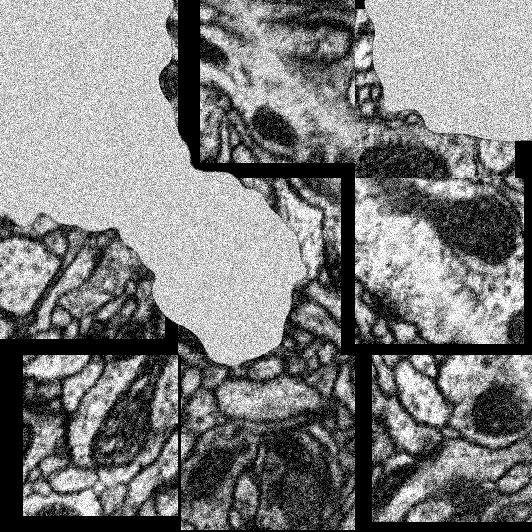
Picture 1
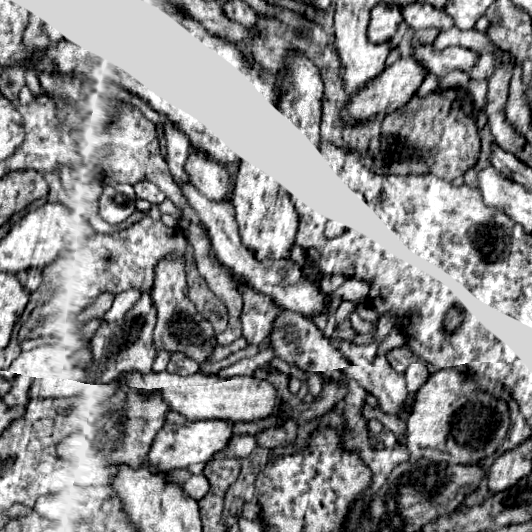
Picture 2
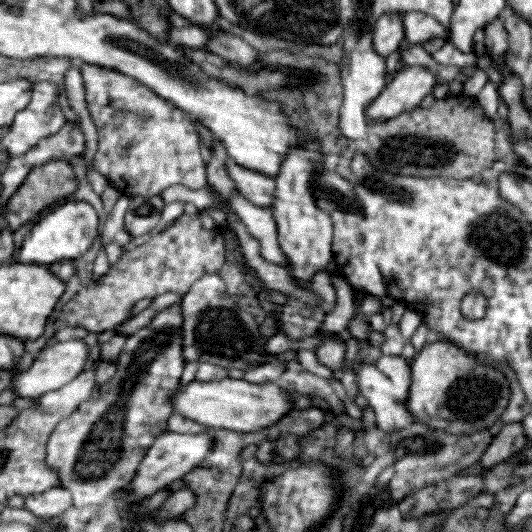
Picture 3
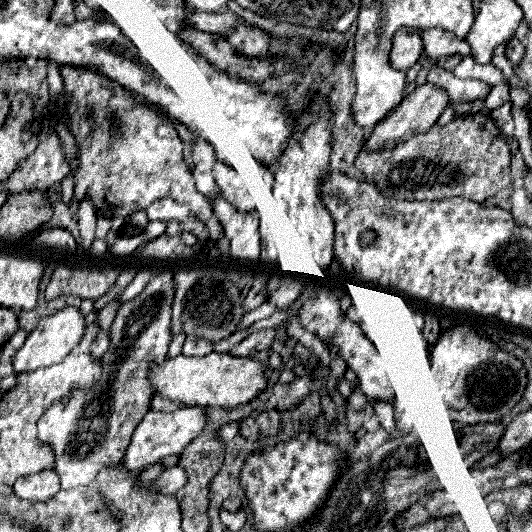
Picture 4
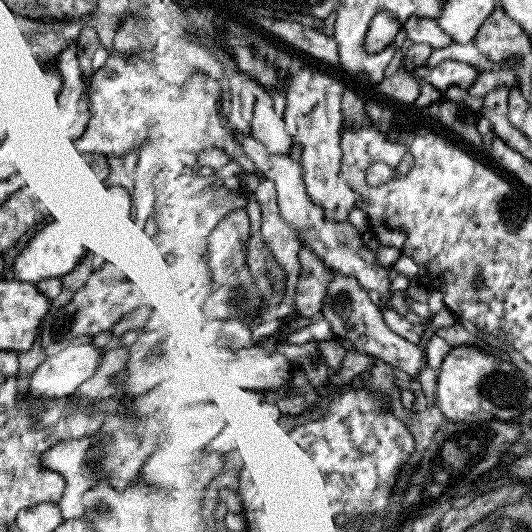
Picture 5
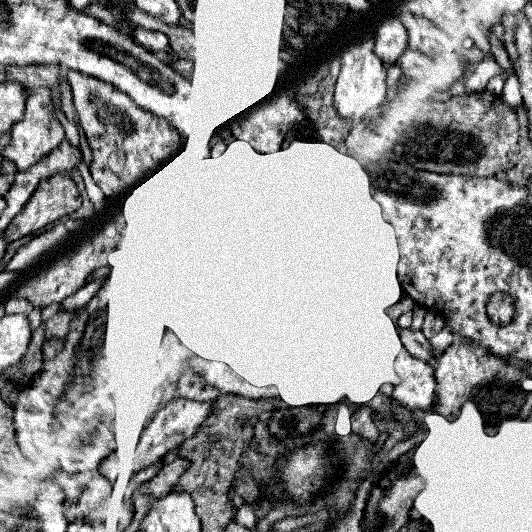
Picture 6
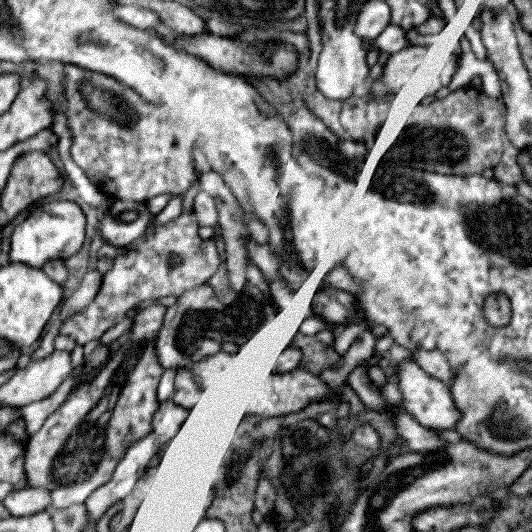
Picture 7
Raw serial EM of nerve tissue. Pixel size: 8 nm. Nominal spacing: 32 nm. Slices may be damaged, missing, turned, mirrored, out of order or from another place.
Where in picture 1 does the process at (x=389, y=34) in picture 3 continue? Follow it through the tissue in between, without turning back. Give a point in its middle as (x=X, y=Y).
(x=366, y=52)

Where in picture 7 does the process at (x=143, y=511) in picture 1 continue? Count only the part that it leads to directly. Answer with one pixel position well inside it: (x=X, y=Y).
(x=103, y=524)

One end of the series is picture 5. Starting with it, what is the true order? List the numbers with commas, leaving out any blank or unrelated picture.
5, 2, 4, 3, 6, 7, 1

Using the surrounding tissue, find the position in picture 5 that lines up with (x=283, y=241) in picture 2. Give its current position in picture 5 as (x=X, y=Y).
(x=347, y=204)

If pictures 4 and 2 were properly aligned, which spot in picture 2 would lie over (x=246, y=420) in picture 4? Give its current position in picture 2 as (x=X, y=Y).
(x=265, y=435)

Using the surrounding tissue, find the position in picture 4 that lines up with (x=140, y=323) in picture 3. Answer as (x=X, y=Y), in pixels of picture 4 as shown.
(x=129, y=294)

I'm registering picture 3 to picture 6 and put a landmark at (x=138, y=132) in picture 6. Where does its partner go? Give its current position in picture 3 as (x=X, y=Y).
(x=154, y=123)

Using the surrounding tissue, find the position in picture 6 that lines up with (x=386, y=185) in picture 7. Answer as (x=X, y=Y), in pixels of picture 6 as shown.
(x=395, y=186)

